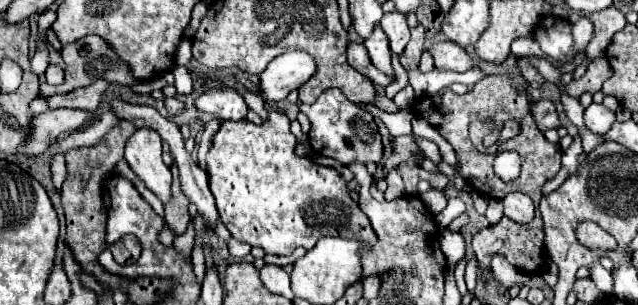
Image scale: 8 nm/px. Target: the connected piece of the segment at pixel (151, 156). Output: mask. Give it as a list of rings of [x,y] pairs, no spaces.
[[[153,128],[135,130],[125,144],[125,160],[163,204],[171,198],[171,170],[161,160],[161,136]]]

